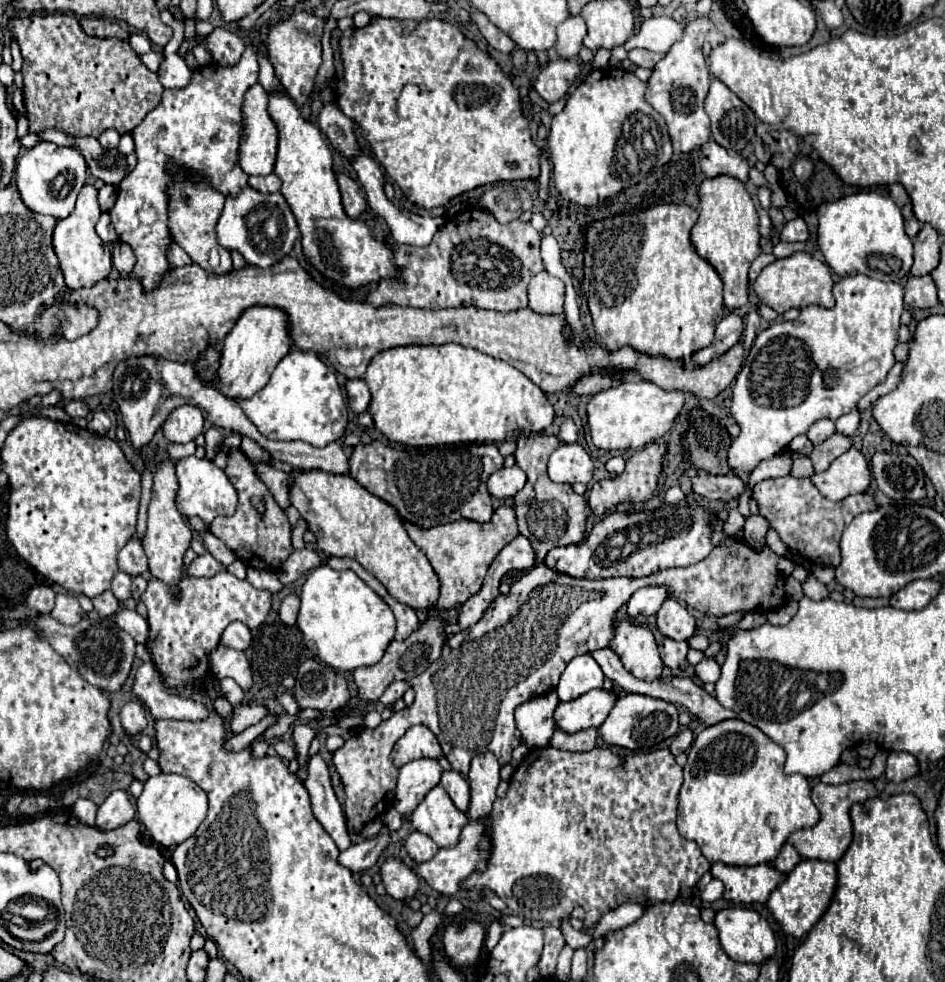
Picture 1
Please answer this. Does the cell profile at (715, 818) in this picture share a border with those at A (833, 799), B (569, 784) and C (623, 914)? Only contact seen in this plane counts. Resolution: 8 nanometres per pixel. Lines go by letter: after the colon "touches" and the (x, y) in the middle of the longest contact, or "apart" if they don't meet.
A: touches (818, 812)
B: touches (677, 826)
C: apart

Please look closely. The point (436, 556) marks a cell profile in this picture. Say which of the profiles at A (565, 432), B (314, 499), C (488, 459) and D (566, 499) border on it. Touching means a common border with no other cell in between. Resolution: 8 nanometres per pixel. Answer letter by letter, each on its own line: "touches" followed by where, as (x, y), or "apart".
A: apart
B: touches (428, 562)
C: touches (449, 522)
D: touches (515, 517)

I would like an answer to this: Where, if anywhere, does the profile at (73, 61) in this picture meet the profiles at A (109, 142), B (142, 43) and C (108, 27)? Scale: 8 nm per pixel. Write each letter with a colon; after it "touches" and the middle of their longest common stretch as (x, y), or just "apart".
A: touches (110, 128)
B: touches (133, 48)
C: touches (99, 36)

